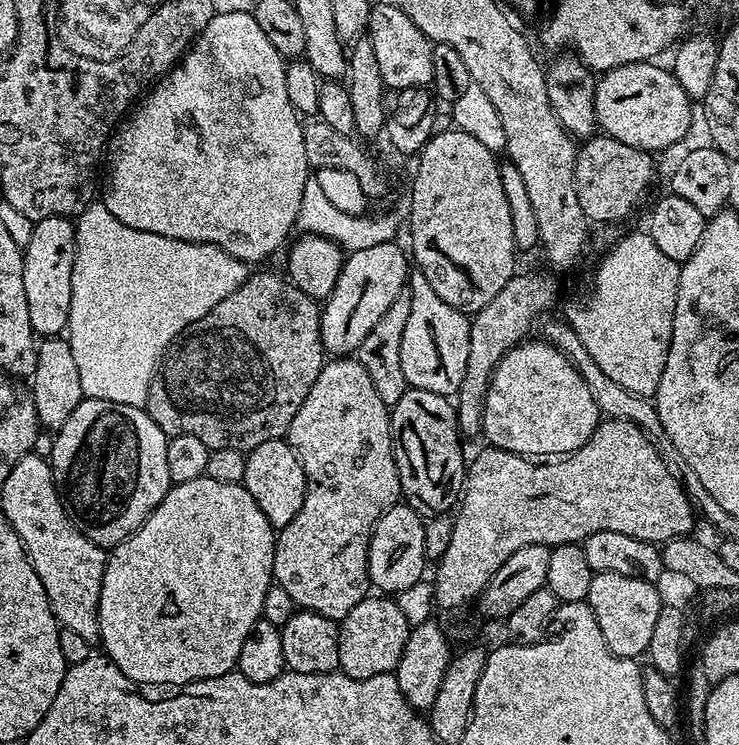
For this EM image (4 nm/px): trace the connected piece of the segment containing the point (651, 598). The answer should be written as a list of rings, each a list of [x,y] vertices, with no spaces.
[[[598,572],[593,575],[586,603],[590,610],[594,610],[598,630],[602,630],[602,638],[606,638],[606,646],[610,646],[612,655],[640,658],[647,653],[662,607],[660,592],[656,587],[653,581],[639,580],[626,574]]]

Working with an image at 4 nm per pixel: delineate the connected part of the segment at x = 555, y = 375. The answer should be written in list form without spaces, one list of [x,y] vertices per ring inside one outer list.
[[[525,339],[509,350],[494,370],[484,403],[482,436],[488,439],[485,441],[491,447],[513,452],[521,458],[563,458],[588,443],[600,424],[602,413],[598,402],[594,402],[594,394],[590,394],[586,386],[584,376],[572,365],[572,359],[543,339],[532,339]]]

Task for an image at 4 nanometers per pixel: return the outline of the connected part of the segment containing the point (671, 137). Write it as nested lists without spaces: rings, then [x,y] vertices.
[[[656,62],[643,64],[627,64],[610,69],[603,73],[596,81],[594,94],[594,110],[596,111],[597,125],[607,135],[618,138],[618,142],[626,142],[626,146],[640,148],[644,152],[659,154],[663,148],[676,144],[692,128],[692,101],[678,86],[678,78],[667,67],[659,68]]]

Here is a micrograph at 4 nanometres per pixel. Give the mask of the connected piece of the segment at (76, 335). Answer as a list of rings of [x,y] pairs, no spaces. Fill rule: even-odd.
[[[102,202],[89,204],[79,216],[75,217],[74,223],[76,225],[76,261],[72,275],[72,305],[68,315],[66,339],[72,348],[74,362],[78,362],[78,374],[82,378],[82,390],[85,397],[94,400],[109,400],[115,404],[129,404],[135,408],[144,408],[148,402],[148,391],[152,385],[153,375],[164,353],[167,352],[168,345],[188,325],[198,322],[206,313],[214,310],[214,306],[218,306],[218,302],[222,302],[222,298],[234,294],[234,290],[238,290],[238,286],[242,286],[244,281],[248,279],[250,275],[249,265],[243,264],[240,260],[235,260],[233,256],[226,254],[216,244],[191,244],[185,240],[175,240],[142,230],[134,230],[130,226],[118,222],[118,218],[114,218],[114,214],[110,214],[110,210],[106,210],[106,206]]]

